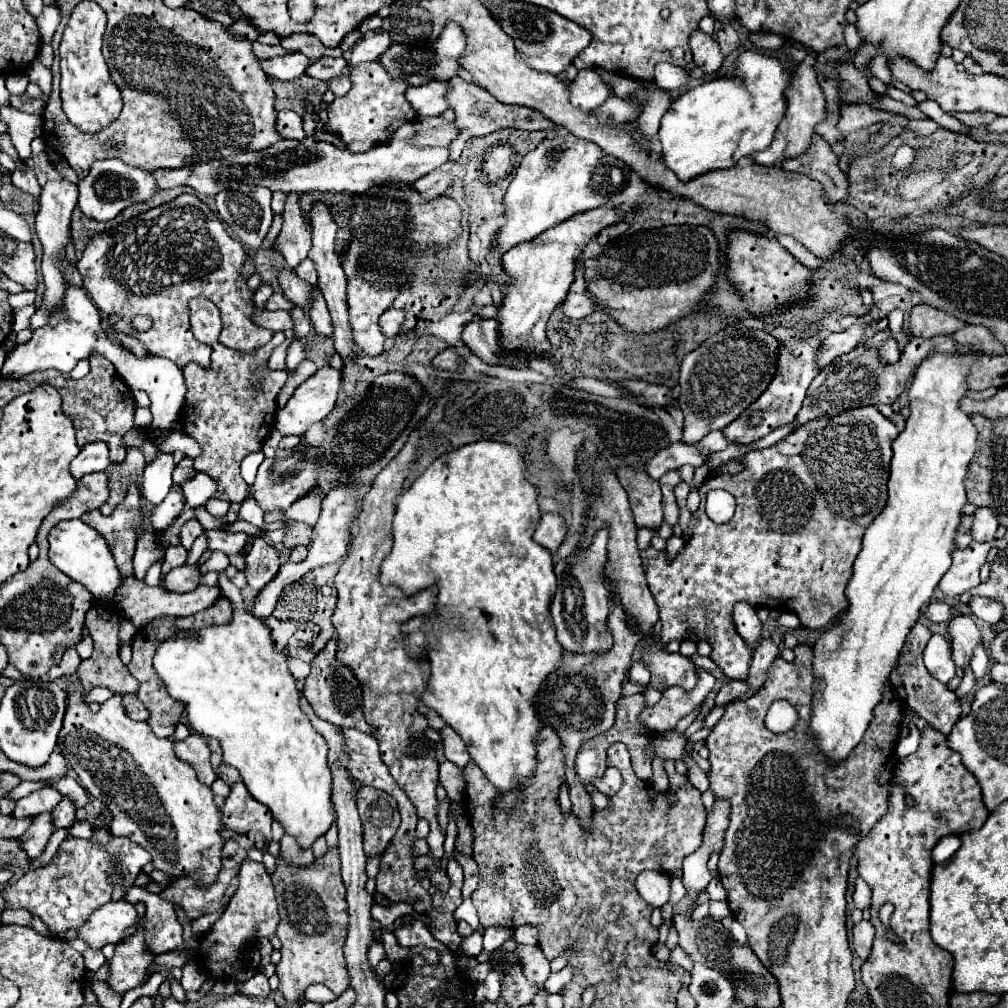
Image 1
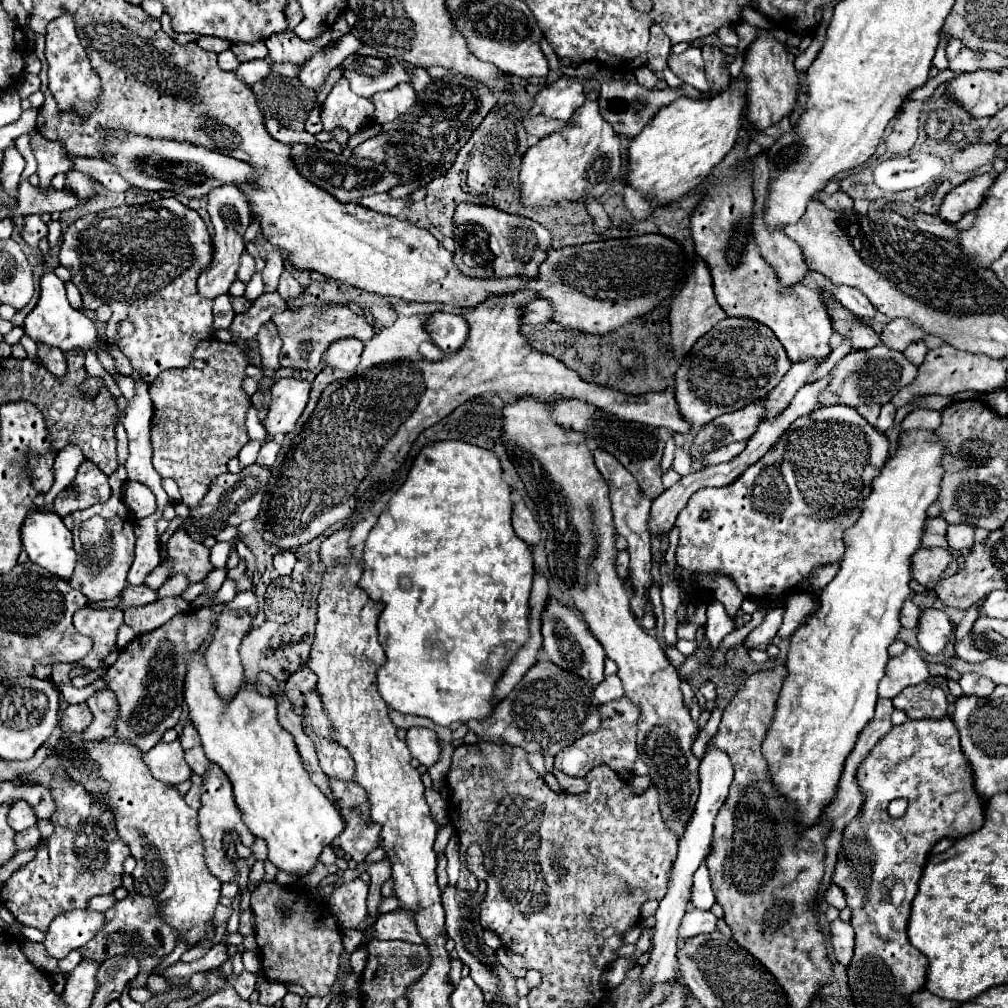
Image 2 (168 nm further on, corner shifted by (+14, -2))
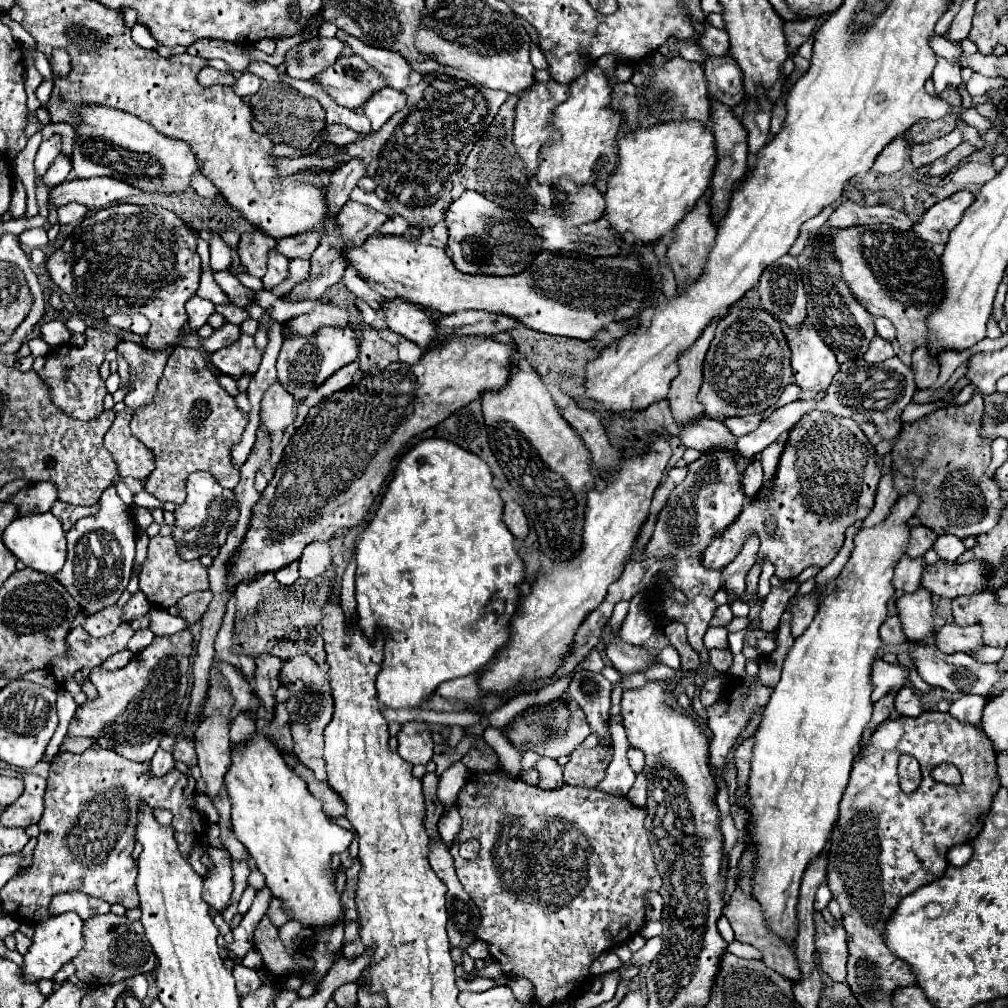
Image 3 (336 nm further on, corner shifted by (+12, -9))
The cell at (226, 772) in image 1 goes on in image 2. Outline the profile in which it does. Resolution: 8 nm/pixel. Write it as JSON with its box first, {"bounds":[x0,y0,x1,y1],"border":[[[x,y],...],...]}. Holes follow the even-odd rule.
{"bounds":[184,747,210,775],"border":[[[192,747],[192,749],[188,749],[186,755],[184,755],[184,759],[186,759],[186,763],[190,765],[190,769],[192,769],[194,773],[198,773],[198,775],[204,775],[204,771],[206,771],[206,767],[208,767],[208,763],[210,763],[210,761],[206,759],[202,747]]]}

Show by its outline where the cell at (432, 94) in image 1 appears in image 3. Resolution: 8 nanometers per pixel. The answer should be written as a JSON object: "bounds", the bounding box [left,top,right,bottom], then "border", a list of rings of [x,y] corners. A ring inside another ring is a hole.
{"bounds":[364,88,406,130],"border":[[[382,88],[364,104],[364,114],[372,122],[372,130],[380,130],[404,106],[406,106],[406,96],[402,92],[394,88]]]}

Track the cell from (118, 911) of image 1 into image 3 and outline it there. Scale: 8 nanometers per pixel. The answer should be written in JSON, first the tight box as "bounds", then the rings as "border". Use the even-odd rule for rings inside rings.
{"bounds":[22,912,84,982],"border":[[[66,912],[66,914],[54,916],[50,920],[36,924],[36,930],[32,936],[34,944],[24,954],[24,966],[22,966],[24,978],[30,982],[40,980],[40,978],[52,978],[66,962],[70,962],[80,952],[80,948],[84,944],[82,932],[84,932],[84,922],[76,912]]]}

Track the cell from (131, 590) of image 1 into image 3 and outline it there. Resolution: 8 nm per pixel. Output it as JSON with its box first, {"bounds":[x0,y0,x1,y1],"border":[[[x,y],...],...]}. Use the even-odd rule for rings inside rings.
{"bounds":[128,628,154,654],"border":[[[142,628],[142,630],[138,630],[138,632],[132,636],[132,640],[128,642],[128,650],[134,652],[134,654],[138,654],[138,652],[144,650],[148,644],[152,644],[152,640],[154,640],[152,630],[150,630],[150,628]]]}

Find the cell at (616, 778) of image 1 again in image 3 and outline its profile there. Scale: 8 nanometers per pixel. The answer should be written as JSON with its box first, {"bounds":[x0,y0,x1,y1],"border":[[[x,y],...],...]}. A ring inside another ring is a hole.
{"bounds":[536,758,564,790],"border":[[[540,758],[536,762],[536,770],[540,772],[540,788],[548,788],[548,790],[554,790],[554,788],[560,788],[564,786],[564,778],[562,778],[562,768],[556,764],[556,760],[550,760],[550,758]]]}

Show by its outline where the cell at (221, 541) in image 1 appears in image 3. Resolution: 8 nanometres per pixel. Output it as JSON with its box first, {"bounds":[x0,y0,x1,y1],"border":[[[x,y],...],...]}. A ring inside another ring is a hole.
{"bounds":[140,536,208,608],"border":[[[154,536],[154,538],[150,538],[148,558],[142,566],[140,590],[146,594],[146,598],[152,602],[152,606],[170,608],[182,596],[186,596],[190,592],[208,590],[208,568],[204,564],[200,564],[200,560],[182,560],[178,556],[176,544],[170,536]]]}

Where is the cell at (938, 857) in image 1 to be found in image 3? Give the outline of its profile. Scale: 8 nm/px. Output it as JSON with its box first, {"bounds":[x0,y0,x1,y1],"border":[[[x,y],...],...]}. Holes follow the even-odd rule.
{"bounds":[948,844,972,866],"border":[[[960,844],[960,846],[950,848],[950,852],[948,852],[948,862],[950,862],[952,866],[962,866],[962,864],[966,864],[966,862],[970,860],[970,856],[972,856],[970,844]]]}

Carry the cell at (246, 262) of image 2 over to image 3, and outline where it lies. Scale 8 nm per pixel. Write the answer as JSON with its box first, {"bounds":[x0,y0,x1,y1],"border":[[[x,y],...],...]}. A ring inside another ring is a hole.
{"bounds":[238,230,276,278],"border":[[[260,230],[252,234],[242,234],[240,244],[238,244],[238,254],[240,254],[240,264],[244,266],[246,274],[262,278],[266,274],[268,252],[274,248],[276,248],[276,240],[268,238]]]}

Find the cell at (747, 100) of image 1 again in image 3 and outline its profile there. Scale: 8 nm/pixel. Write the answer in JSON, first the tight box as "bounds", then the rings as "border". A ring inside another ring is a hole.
{"bounds":[604,120,716,244],"border":[[[680,120],[680,122],[662,122],[652,128],[642,128],[626,134],[618,140],[618,168],[614,170],[612,178],[608,180],[606,188],[606,210],[604,216],[610,220],[612,228],[620,234],[632,232],[636,240],[644,244],[652,244],[654,240],[662,238],[668,230],[672,230],[704,196],[710,186],[714,168],[716,168],[716,144],[714,132],[710,126],[698,120]]]}

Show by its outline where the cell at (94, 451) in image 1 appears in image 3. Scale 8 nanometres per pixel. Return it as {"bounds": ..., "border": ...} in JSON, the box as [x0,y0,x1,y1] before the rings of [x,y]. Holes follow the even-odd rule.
{"bounds":[12,482,58,514],"border":[[[40,482],[26,486],[12,498],[12,502],[20,508],[20,514],[50,512],[56,500],[58,500],[58,486],[54,482]]]}

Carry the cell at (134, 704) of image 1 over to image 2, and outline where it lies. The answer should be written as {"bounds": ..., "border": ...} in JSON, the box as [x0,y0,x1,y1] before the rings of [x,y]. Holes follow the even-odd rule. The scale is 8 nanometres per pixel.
{"bounds":[82,689,116,741],"border":[[[100,689],[92,697],[88,697],[88,707],[94,711],[94,721],[86,727],[82,733],[84,741],[102,741],[110,739],[116,731],[114,719],[116,719],[116,697],[110,693],[110,689]]]}

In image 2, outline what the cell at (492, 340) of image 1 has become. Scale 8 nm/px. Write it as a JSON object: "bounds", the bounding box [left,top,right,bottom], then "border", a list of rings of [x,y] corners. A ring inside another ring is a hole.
{"bounds":[424,311,468,353],"border":[[[436,311],[424,323],[424,331],[438,349],[444,353],[454,353],[464,345],[468,337],[468,323],[460,315]]]}

